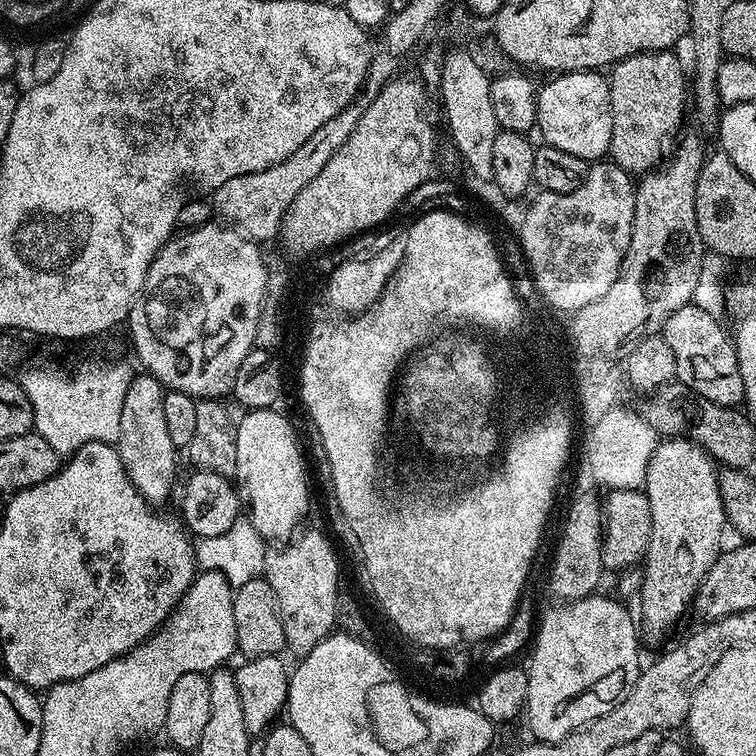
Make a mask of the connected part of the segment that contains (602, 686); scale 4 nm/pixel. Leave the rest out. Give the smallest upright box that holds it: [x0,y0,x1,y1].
[526,594,640,742]

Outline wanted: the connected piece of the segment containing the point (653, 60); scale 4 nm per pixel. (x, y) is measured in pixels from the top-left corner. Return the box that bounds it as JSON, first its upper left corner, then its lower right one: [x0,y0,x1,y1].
[608,50,686,174]

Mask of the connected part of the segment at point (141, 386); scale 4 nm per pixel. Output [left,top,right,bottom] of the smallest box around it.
[116,375,178,506]

